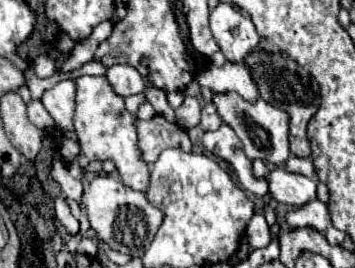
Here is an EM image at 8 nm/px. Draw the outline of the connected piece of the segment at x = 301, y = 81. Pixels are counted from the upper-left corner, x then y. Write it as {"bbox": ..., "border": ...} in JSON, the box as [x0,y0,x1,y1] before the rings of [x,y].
{"bbox":[243,48,319,156],"border":[[[253,48],[245,58],[243,58],[243,66],[249,70],[251,80],[255,82],[259,96],[269,102],[271,106],[283,110],[289,114],[289,148],[291,154],[295,156],[309,156],[309,140],[307,140],[307,122],[311,120],[311,116],[317,112],[319,108],[319,94],[315,90],[315,84],[311,80],[311,74],[301,68],[297,62],[293,62],[291,58],[283,56],[281,52],[273,54],[273,50],[269,48]]]}

